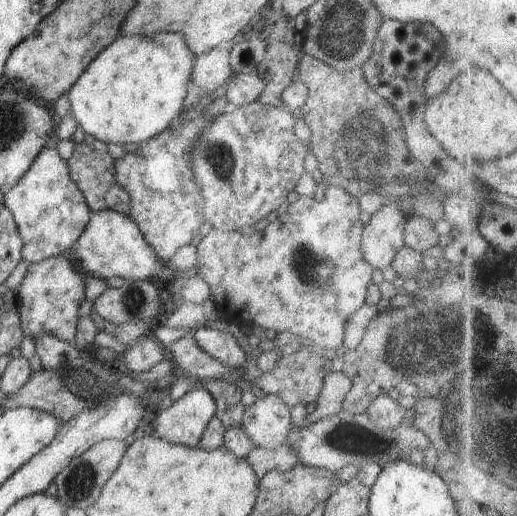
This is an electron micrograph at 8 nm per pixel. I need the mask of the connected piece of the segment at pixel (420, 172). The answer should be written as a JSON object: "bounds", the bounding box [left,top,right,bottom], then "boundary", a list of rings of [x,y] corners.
{"bounds":[297,52,426,201],"boundary":[[[302,52],[298,61],[297,78],[307,85],[309,98],[301,107],[303,120],[311,130],[309,152],[319,160],[318,169],[323,174],[322,182],[317,184],[312,196],[320,201],[325,197],[325,190],[331,187],[341,187],[352,197],[359,199],[362,195],[376,193],[373,186],[381,182],[398,180],[397,177],[425,177],[426,171],[415,160],[413,153],[406,146],[405,131],[402,120],[394,106],[382,99],[363,78],[362,67],[353,67],[344,71],[337,70],[318,58]]]}

